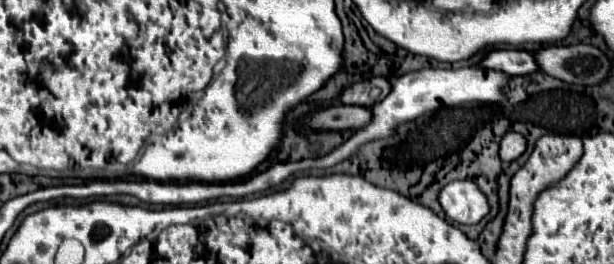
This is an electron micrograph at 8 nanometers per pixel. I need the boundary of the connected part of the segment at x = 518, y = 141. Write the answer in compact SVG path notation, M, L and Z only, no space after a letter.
M511 132L511 134L505 134L503 140L501 140L501 160L503 162L511 162L511 160L517 160L523 152L527 150L527 140L523 134L517 134L517 132Z

